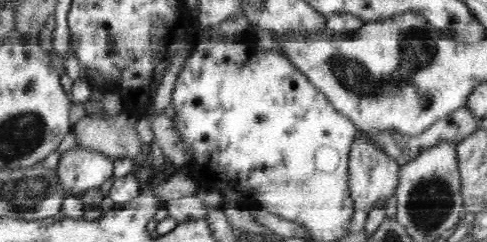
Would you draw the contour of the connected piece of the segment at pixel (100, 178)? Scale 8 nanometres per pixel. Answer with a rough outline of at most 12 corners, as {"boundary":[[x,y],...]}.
{"boundary":[[76,146],[60,154],[59,183],[82,197],[114,175],[108,156]]}

